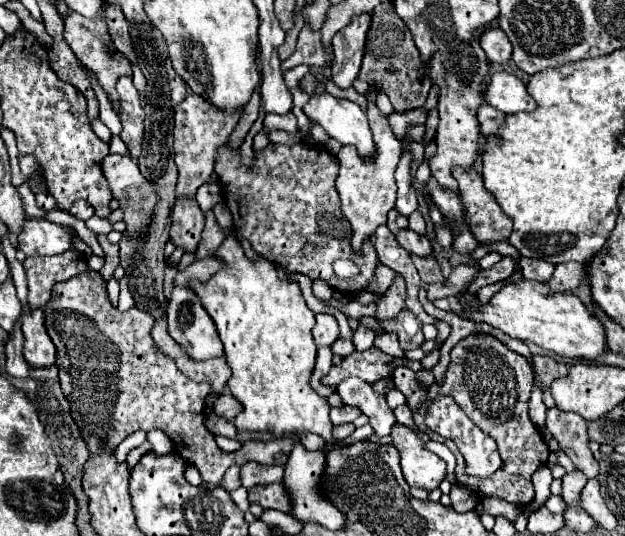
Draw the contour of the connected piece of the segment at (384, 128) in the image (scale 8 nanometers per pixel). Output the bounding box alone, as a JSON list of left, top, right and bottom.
[335,84,403,248]

